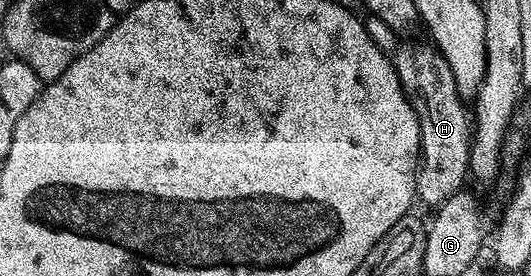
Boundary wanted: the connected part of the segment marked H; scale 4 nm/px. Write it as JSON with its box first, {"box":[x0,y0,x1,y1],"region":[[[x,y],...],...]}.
{"box":[392,43,472,206],"region":[[[399,43],[392,53],[394,69],[402,83],[404,94],[416,110],[420,122],[420,146],[422,158],[418,161],[416,178],[417,199],[431,206],[443,204],[457,192],[463,191],[470,171],[470,137],[472,116],[467,101],[456,90],[456,78],[452,66],[444,62],[433,43]]]}

